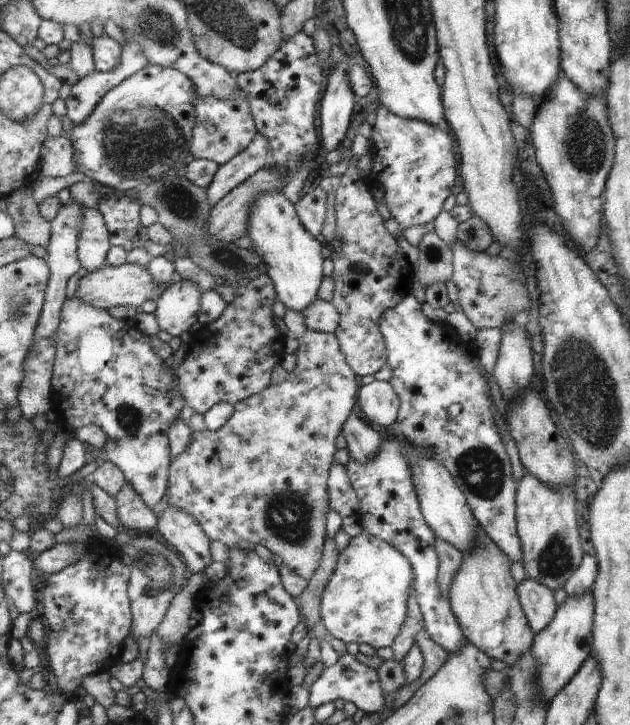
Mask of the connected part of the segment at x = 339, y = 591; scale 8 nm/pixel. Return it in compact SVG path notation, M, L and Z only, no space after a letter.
M369 530L352 538L341 553L336 572L322 598L322 618L331 637L345 643L369 644L376 650L393 647L407 624L416 579L411 559L392 543Z

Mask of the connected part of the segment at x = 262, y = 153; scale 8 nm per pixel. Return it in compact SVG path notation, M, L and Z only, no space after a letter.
M259 133L256 140L232 162L221 166L212 186L208 188L210 206L216 208L232 191L242 186L259 170L266 169L266 164L274 164L275 158L270 139Z

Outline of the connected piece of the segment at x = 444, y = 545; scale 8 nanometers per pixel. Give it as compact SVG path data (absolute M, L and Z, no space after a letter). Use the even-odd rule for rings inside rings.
M439 538L437 542L439 550L441 569L439 574L439 584L442 587L444 595L450 600L452 596L452 586L455 584L456 576L464 564L465 553L454 546L452 542L446 542L444 538Z

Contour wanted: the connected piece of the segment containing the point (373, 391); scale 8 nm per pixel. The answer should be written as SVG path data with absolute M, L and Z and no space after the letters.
M374 381L360 389L359 402L367 417L389 429L400 418L402 400L391 381Z

